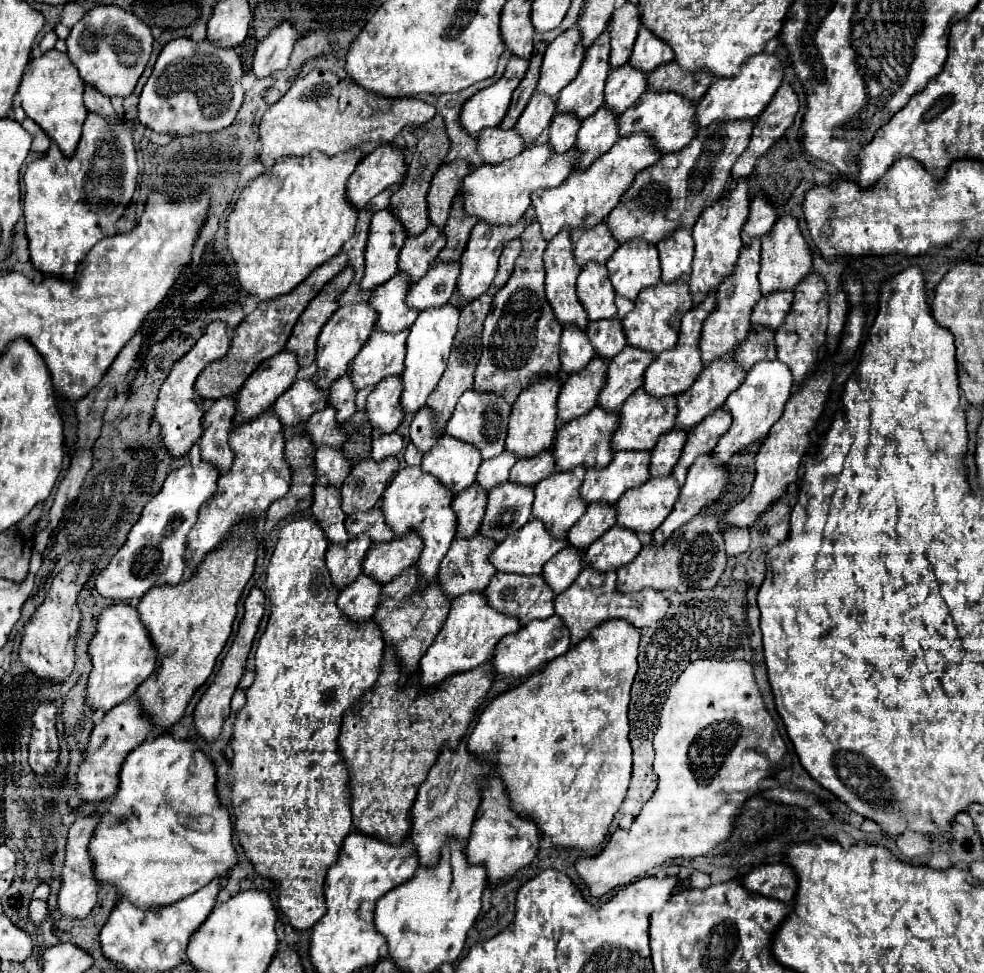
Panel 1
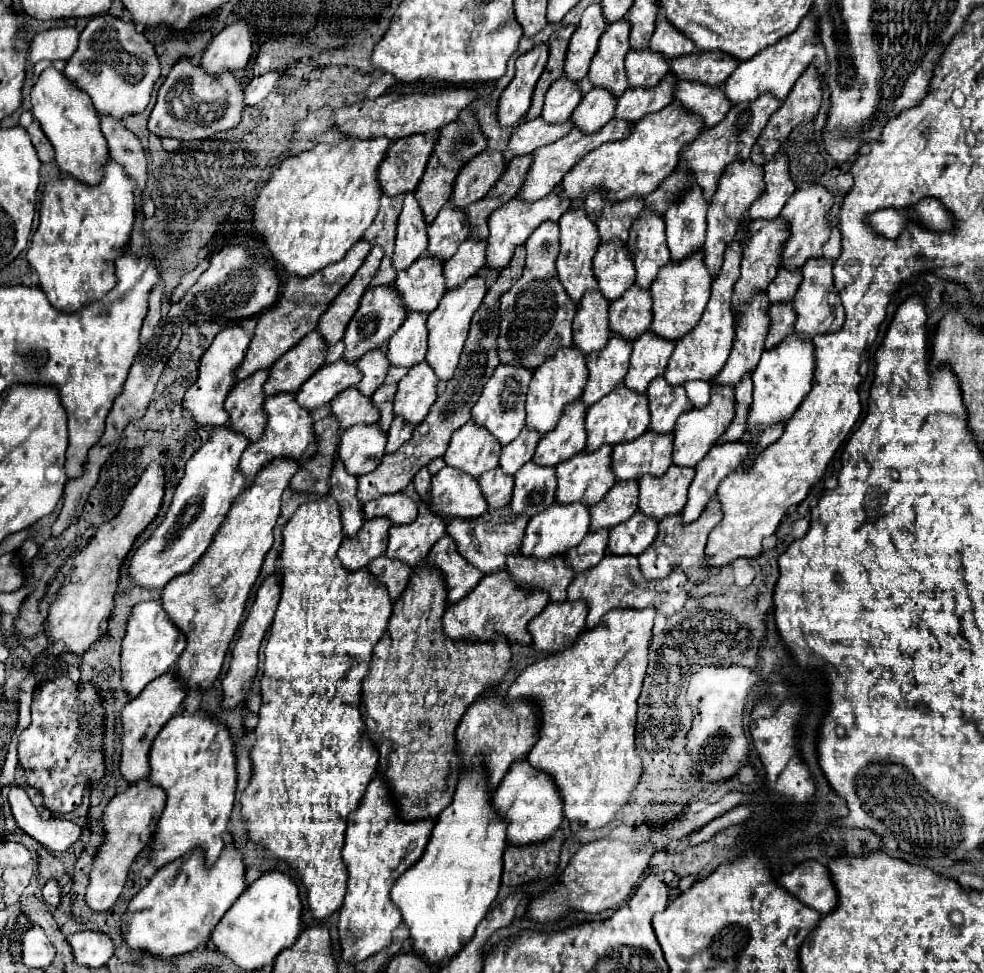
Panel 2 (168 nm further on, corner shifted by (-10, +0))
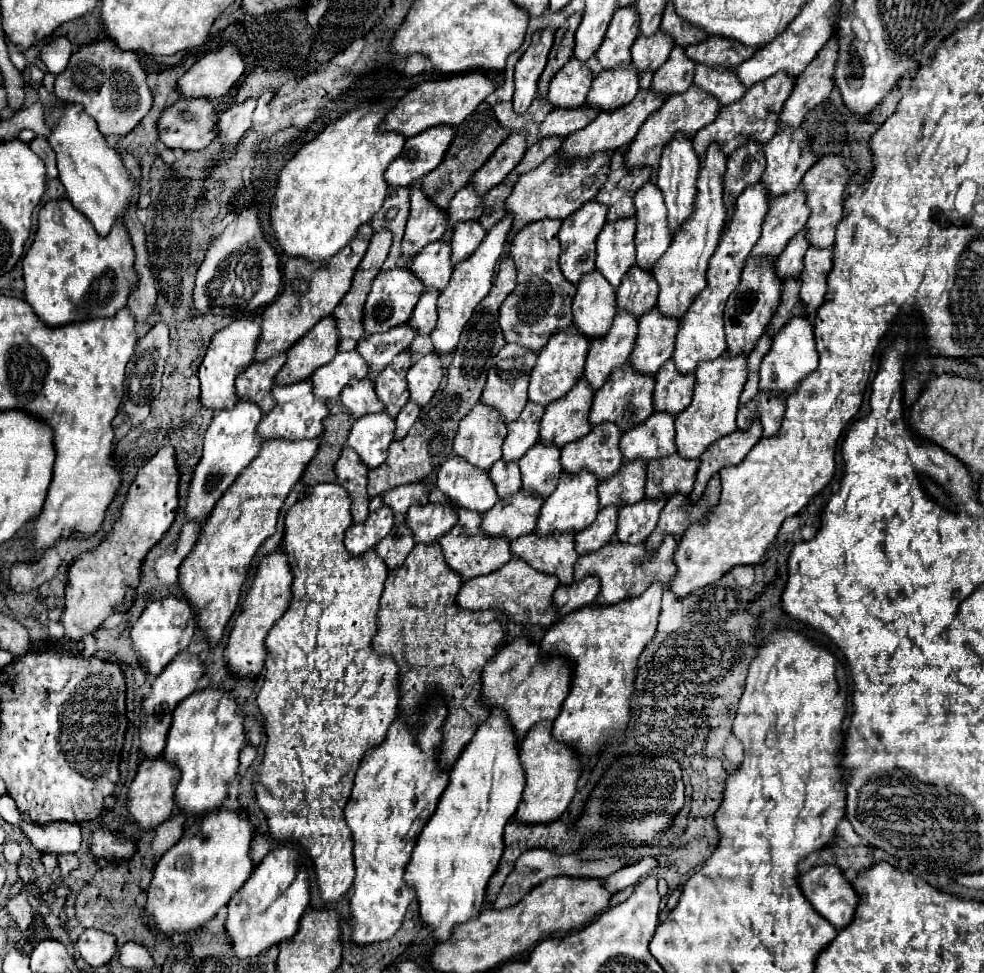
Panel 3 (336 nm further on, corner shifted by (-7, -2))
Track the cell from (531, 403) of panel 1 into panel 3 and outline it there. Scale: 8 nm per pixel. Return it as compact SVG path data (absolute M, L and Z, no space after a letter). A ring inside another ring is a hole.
M569 326L561 332L553 332L551 340L547 342L547 348L543 348L539 352L537 366L531 374L529 400L535 404L541 404L541 406L547 406L553 400L565 396L565 392L569 392L573 388L573 384L577 384L577 380L583 376L587 352L589 352L589 340L575 326Z

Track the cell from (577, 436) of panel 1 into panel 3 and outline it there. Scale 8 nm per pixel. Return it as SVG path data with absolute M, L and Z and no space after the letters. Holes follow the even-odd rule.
M629 362L621 364L619 368L615 368L615 372L611 372L603 388L595 392L591 414L589 414L591 426L603 424L603 422L615 422L625 432L641 424L653 414L653 388L655 388L655 376L645 376L637 372Z

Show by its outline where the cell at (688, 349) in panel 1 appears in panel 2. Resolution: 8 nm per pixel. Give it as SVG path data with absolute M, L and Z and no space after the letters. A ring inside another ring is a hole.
M748 218L742 224L742 234L738 234L738 242L732 242L730 250L726 250L726 258L724 258L724 264L722 264L722 274L718 274L718 278L714 278L714 282L712 282L710 302L708 302L698 326L690 334L686 334L686 338L680 338L676 342L674 354L670 356L670 362L668 362L666 372L664 372L664 378L670 386L682 386L688 380L712 380L722 370L722 366L724 366L724 362L730 354L730 346L732 346L732 340L734 340L734 334L736 334L734 332L734 314L732 314L730 298L732 298L732 286L734 286L734 282L738 280L738 274L740 274L740 270L738 270L738 246L742 246L742 238L746 238L746 222L748 222Z

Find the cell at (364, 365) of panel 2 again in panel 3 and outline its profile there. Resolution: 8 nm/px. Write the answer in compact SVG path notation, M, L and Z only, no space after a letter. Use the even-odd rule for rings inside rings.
M405 322L383 334L365 336L357 344L357 352L369 362L371 376L377 376L387 366L387 362L391 362L399 352L411 346L415 336L417 336L415 330Z

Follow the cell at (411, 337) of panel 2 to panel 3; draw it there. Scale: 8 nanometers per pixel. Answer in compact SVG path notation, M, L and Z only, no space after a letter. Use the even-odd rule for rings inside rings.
M431 288L431 290L423 292L423 296L419 298L419 302L417 302L417 306L411 314L409 324L417 330L419 336L431 334L431 330L435 328L435 322L437 322L437 296L439 296L437 288Z

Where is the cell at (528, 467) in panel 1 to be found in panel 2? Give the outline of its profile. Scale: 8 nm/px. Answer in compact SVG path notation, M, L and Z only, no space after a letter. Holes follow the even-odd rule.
M578 400L566 406L556 430L552 434L546 434L546 438L540 438L532 462L544 468L556 468L562 460L570 460L582 452L586 444L584 414L586 406L582 406Z

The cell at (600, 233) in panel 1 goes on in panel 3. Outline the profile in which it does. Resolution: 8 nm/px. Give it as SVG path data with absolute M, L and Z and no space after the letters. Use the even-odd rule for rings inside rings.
M625 150L613 152L607 184L599 190L597 200L609 208L607 220L633 216L633 196L651 176L651 168L627 168Z

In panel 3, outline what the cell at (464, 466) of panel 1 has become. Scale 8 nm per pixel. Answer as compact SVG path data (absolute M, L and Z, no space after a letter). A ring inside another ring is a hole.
M479 402L461 420L453 450L467 462L489 470L491 464L501 458L501 444L505 436L507 428L501 414L495 408Z

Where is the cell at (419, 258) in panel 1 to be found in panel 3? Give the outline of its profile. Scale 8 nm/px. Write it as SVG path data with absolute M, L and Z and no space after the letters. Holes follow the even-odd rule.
M467 184L465 188L461 188L453 200L449 202L449 208L447 208L447 216L449 216L449 228L443 236L443 240L451 240L451 234L453 234L453 226L455 222L463 222L463 220L477 220L481 214L483 214L483 198L475 192L475 186L473 184Z

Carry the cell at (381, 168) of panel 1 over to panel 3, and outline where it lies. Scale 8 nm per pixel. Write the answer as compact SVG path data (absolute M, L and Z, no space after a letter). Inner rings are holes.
M435 126L435 128L429 128L429 130L421 132L415 138L407 138L407 142L403 146L403 152L389 164L389 168L385 172L387 182L391 186L411 186L417 180L421 180L425 174L429 174L433 168L437 168L441 164L453 136L455 136L455 128L451 128L451 126Z

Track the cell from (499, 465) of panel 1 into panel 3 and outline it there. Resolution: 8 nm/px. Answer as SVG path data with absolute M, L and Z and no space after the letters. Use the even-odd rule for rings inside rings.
M527 402L521 416L507 424L507 438L503 442L503 460L519 460L539 440L539 420L545 408Z

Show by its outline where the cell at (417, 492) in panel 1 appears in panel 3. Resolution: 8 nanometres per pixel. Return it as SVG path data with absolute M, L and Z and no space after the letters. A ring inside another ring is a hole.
M453 456L437 472L437 488L461 508L487 512L499 500L497 490L487 470L481 470L467 460Z

